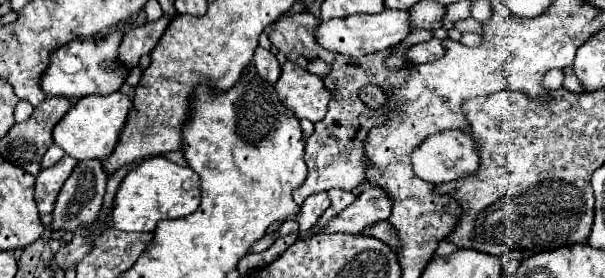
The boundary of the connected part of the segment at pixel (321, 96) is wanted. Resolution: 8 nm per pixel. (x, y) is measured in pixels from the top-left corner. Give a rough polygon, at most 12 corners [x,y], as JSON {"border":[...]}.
{"border":[[290,61],[274,87],[298,119],[328,111],[322,79]]}

